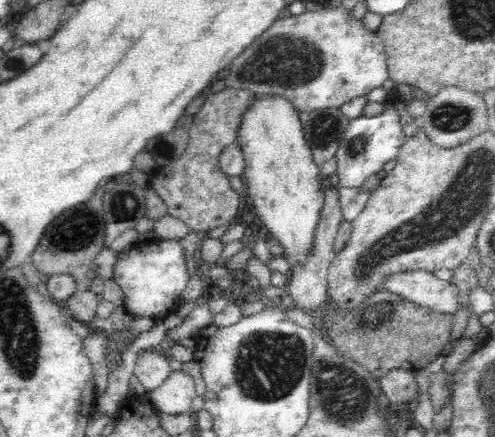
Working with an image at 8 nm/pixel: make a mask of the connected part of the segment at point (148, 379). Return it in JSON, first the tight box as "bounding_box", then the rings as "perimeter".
{"bounding_box":[134,348,172,392],"perimeter":[[[151,348],[138,352],[134,375],[147,392],[157,390],[168,378],[172,371],[168,362],[169,359],[162,353],[152,351]]]}

